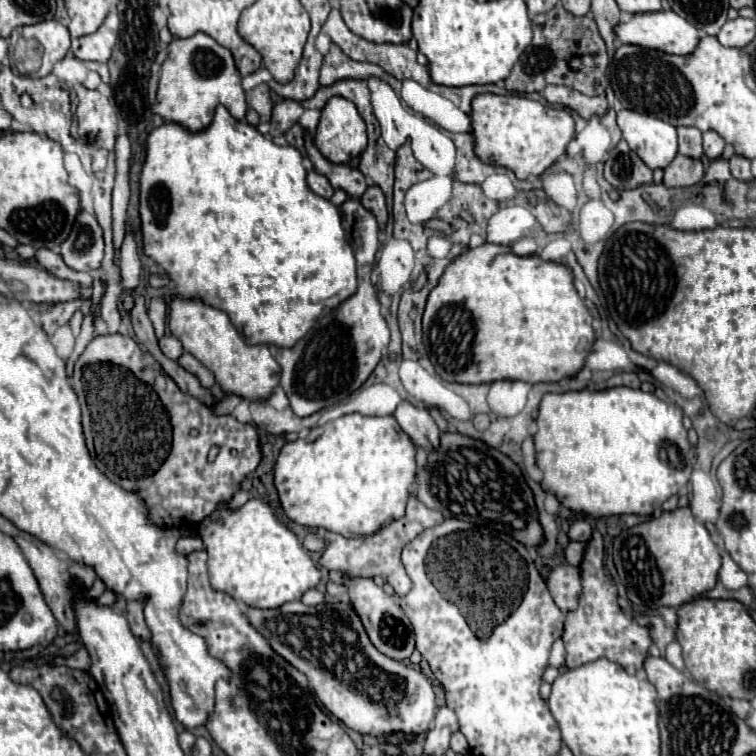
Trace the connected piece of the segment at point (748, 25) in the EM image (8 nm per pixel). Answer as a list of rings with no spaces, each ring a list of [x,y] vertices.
[[[737,16],[735,20],[727,20],[717,36],[717,40],[729,48],[743,48],[753,38],[755,38],[755,20],[743,16]]]

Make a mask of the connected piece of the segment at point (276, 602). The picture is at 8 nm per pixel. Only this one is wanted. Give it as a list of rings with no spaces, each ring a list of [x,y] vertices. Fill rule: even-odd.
[[[251,498],[237,510],[217,510],[199,528],[199,536],[207,546],[213,588],[245,606],[279,608],[281,604],[301,600],[323,578],[317,562],[301,548],[295,532],[283,526],[271,506],[259,498]]]

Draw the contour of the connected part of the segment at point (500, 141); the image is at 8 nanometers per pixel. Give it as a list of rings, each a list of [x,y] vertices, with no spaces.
[[[481,94],[473,100],[473,136],[475,152],[481,162],[505,166],[515,172],[517,178],[543,176],[567,150],[567,144],[575,138],[575,120],[565,108],[549,108],[525,96],[507,94]]]

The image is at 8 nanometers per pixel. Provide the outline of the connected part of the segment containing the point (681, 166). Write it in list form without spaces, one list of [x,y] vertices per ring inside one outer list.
[[[677,156],[667,168],[663,184],[667,188],[687,188],[695,186],[703,180],[703,164],[701,160],[693,160],[687,156]]]

